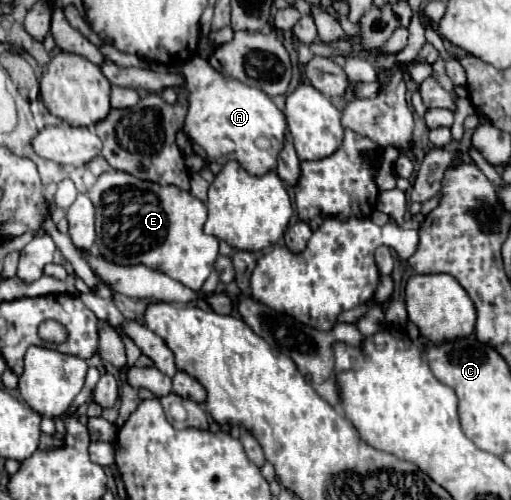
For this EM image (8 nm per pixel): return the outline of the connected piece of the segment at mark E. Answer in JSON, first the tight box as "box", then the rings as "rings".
{"box":[87,170,219,292],"rings":[[[121,170],[103,172],[87,196],[95,206],[95,252],[101,258],[119,266],[149,266],[199,292],[219,254],[219,240],[203,232],[207,208],[201,200],[177,186],[139,180]]]}

